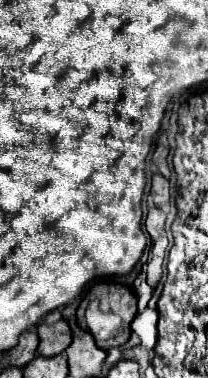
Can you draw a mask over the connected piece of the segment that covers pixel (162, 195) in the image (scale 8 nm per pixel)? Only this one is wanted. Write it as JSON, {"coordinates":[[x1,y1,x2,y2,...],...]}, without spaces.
{"coordinates":[[154,175,150,193,154,197,154,205,156,207,168,205,168,201,170,201,170,183,168,183,168,179,164,179,162,175]]}

